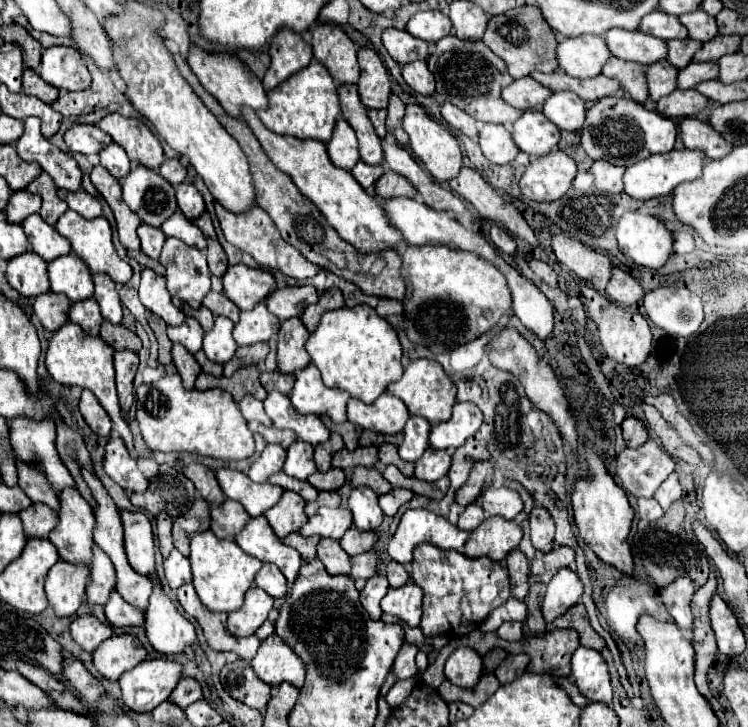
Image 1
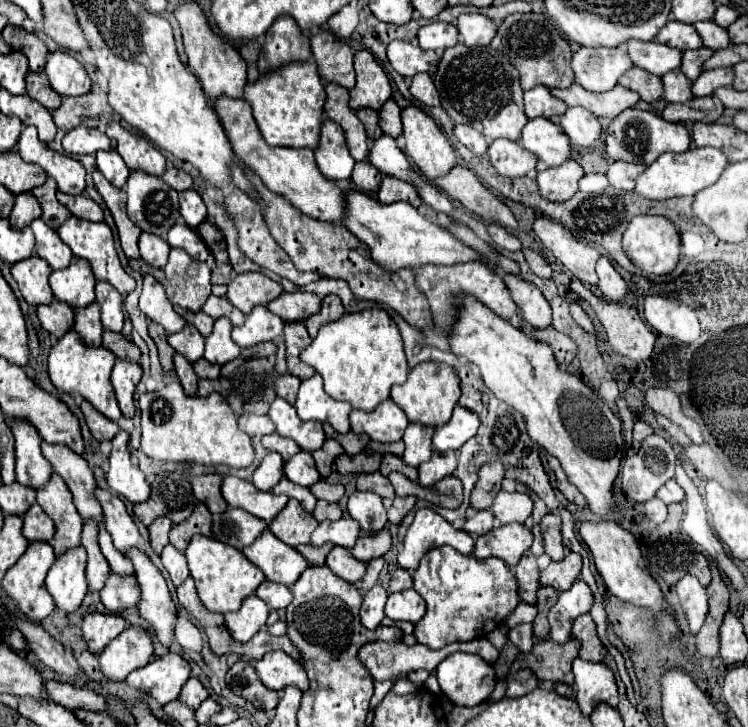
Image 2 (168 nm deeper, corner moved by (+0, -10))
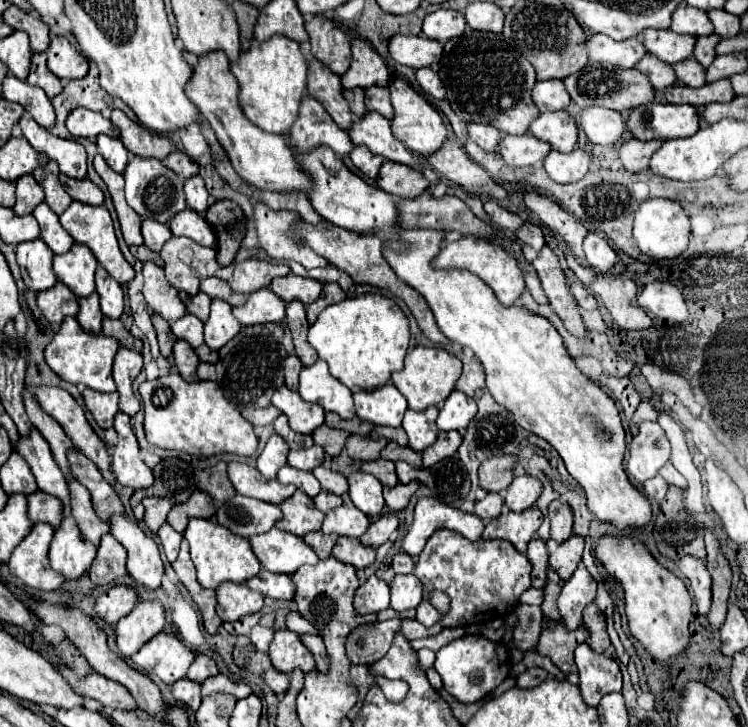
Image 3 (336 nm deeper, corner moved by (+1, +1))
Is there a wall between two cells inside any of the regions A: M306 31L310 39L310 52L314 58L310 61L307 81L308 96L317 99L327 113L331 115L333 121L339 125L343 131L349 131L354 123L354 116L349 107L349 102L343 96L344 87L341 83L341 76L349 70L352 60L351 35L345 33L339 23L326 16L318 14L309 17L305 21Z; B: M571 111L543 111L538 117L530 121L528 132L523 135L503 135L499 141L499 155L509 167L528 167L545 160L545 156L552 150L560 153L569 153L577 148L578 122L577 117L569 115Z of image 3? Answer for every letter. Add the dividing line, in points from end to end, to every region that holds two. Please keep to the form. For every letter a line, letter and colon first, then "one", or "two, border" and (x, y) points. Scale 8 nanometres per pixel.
A: two, border (314, 59), (317, 58), (340, 76)
B: two, border (527, 132), (543, 140), (552, 149)

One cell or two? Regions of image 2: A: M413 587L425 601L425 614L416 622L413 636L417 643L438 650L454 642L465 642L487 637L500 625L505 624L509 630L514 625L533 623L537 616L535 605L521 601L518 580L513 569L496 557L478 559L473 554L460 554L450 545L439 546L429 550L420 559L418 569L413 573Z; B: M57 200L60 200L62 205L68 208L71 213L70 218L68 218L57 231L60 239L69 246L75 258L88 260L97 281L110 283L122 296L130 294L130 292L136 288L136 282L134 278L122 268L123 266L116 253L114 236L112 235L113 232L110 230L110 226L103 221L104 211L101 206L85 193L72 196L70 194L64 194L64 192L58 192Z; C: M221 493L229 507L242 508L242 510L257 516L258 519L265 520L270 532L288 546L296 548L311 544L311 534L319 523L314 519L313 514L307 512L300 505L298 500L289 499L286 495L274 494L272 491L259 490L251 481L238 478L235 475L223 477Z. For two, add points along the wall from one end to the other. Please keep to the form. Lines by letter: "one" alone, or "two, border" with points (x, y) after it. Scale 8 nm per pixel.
A: two, border (521, 601), (511, 612), (503, 623)
B: two, border (71, 215), (90, 221), (102, 221)
C: two, border (289, 499), (280, 511), (268, 523)

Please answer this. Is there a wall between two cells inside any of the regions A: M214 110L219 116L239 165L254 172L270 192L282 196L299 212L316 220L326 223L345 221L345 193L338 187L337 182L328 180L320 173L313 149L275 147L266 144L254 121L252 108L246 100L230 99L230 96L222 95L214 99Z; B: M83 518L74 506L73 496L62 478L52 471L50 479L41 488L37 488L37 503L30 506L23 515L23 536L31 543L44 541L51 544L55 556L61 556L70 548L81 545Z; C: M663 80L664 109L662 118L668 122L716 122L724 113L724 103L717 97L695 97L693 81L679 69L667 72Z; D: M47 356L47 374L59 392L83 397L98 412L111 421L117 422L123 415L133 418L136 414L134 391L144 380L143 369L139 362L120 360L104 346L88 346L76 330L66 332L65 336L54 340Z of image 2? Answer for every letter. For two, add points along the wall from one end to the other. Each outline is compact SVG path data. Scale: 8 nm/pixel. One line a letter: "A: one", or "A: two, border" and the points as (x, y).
A: one
B: two, border (36, 503), (50, 518), (54, 526), (54, 532), (49, 541)
C: two, border (694, 97), (682, 102), (667, 102), (664, 104)
D: two, border (116, 358), (111, 369), (110, 382), (122, 415)

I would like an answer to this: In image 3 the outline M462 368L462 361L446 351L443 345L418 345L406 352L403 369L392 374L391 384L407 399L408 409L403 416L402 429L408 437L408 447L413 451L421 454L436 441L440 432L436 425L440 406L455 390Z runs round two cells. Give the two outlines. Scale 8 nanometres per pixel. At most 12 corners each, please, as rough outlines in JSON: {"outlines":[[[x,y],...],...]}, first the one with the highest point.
{"outlines":[[[443,345],[406,352],[390,382],[408,408],[440,408],[462,361]],[[440,408],[405,410],[408,447],[422,453],[440,431]]]}

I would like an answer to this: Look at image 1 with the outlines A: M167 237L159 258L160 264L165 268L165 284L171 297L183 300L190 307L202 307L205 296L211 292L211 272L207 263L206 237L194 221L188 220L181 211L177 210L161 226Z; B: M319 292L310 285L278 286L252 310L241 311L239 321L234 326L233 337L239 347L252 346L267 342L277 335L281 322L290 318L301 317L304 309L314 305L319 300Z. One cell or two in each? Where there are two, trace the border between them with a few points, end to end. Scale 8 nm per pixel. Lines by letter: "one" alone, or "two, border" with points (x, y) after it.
A: two, border (167, 237), (177, 237), (188, 245), (204, 250)
B: two, border (265, 301), (265, 306), (281, 321)

